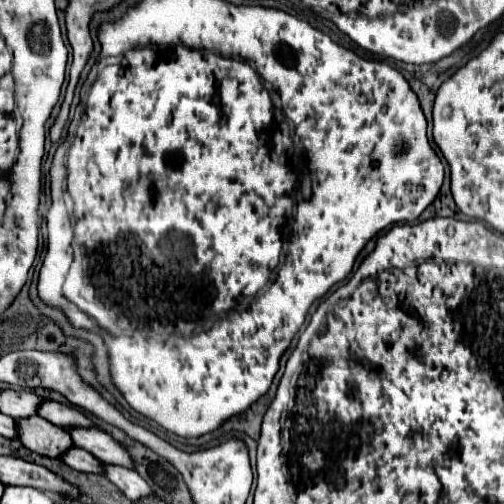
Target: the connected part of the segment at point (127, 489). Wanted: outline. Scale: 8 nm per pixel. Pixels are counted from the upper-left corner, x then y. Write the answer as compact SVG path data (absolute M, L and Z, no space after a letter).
M103 464L103 474L129 498L129 500L137 500L141 496L149 496L153 494L153 490L147 486L147 482L135 472L129 470L125 466L113 466L113 464Z

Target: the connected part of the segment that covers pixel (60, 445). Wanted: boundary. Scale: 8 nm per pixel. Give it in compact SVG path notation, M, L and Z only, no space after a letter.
M33 416L33 418L19 418L17 420L17 440L31 452L49 456L49 458L59 458L67 448L73 446L71 436L43 420L41 416Z

